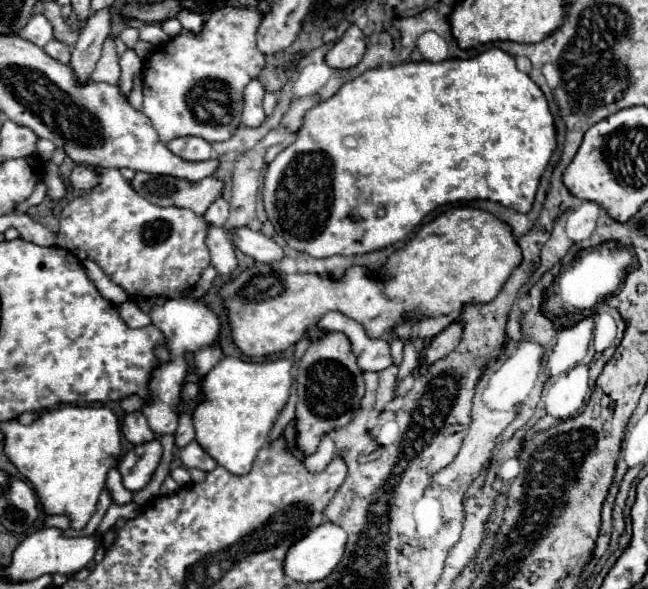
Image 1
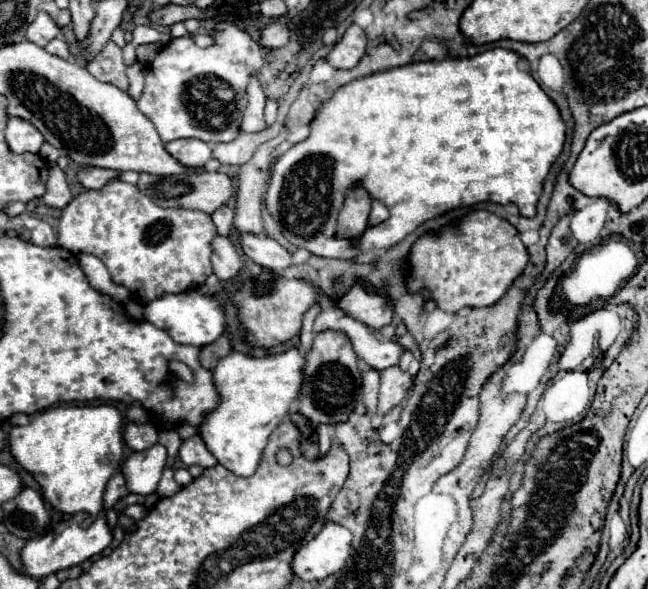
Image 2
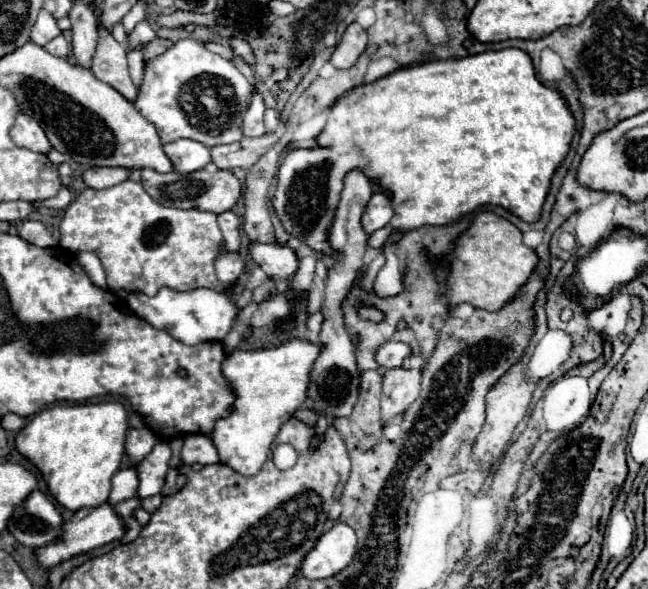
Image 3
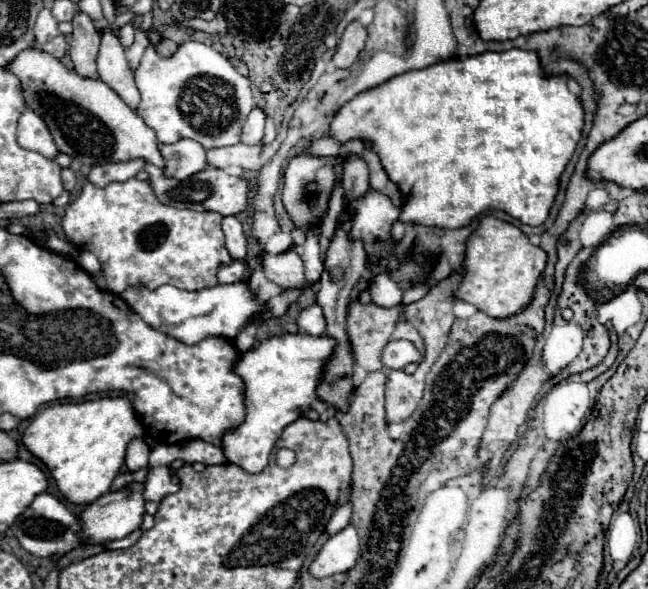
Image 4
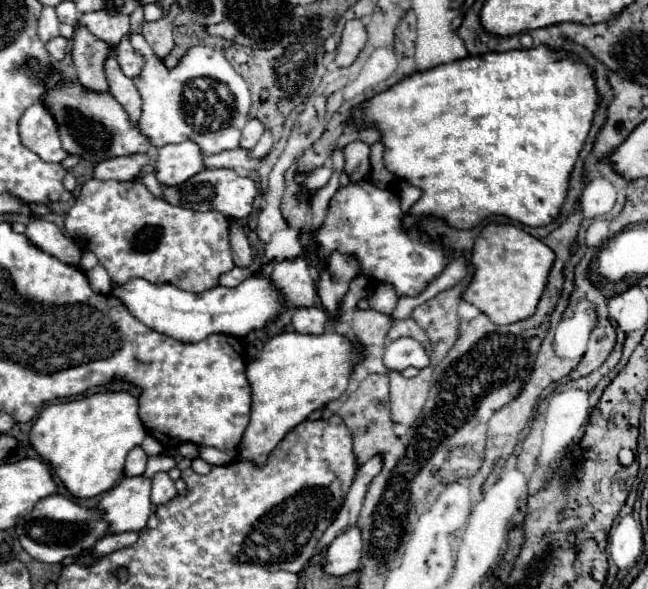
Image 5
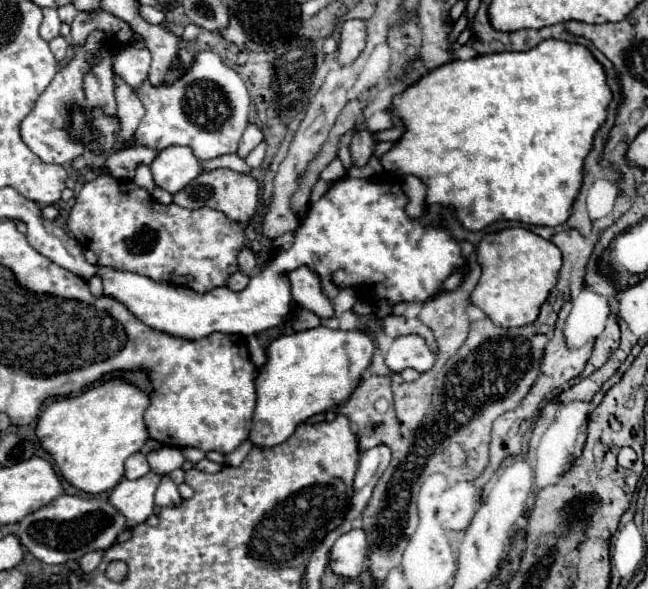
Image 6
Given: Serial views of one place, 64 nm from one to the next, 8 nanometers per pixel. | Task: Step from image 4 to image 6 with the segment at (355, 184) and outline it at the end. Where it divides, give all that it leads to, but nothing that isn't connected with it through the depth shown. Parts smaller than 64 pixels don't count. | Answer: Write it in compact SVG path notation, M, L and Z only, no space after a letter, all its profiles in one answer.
M368 130L364 132L356 132L352 136L352 142L350 142L350 156L352 156L352 164L362 168L366 166L366 162L372 158L372 148L374 148L374 140L372 140L372 134Z

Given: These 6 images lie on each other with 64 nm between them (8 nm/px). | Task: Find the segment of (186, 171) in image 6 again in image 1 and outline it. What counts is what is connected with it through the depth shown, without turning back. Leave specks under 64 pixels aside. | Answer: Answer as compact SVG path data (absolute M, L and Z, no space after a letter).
M184 136L184 138L174 138L168 142L168 148L190 162L198 162L198 160L208 160L212 156L212 144L206 142L204 138L198 136Z

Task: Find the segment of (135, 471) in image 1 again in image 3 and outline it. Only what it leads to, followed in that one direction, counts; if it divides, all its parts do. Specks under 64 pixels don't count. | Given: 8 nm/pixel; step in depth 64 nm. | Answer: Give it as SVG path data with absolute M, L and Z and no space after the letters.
M158 442L152 452L140 462L136 464L136 472L138 472L138 496L140 498L148 498L154 494L160 494L160 488L164 484L164 476L168 470L168 460L170 460L170 448L164 442Z

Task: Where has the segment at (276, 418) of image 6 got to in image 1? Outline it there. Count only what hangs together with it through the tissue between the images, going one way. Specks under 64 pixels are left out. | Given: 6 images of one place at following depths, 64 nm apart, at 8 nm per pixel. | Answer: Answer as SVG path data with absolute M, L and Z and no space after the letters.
M234 356L220 360L200 382L200 404L192 412L196 442L226 470L246 474L252 460L266 444L270 428L290 396L292 360L246 362Z

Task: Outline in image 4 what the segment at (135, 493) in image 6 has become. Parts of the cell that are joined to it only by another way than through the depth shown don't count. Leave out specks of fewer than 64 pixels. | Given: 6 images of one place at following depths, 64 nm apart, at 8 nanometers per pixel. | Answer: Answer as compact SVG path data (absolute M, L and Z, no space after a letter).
M134 484L132 490L124 492L110 492L96 500L94 504L86 506L78 516L80 524L84 524L84 544L106 544L112 540L120 540L128 536L132 530L140 528L144 516L144 498L142 498L142 484Z

